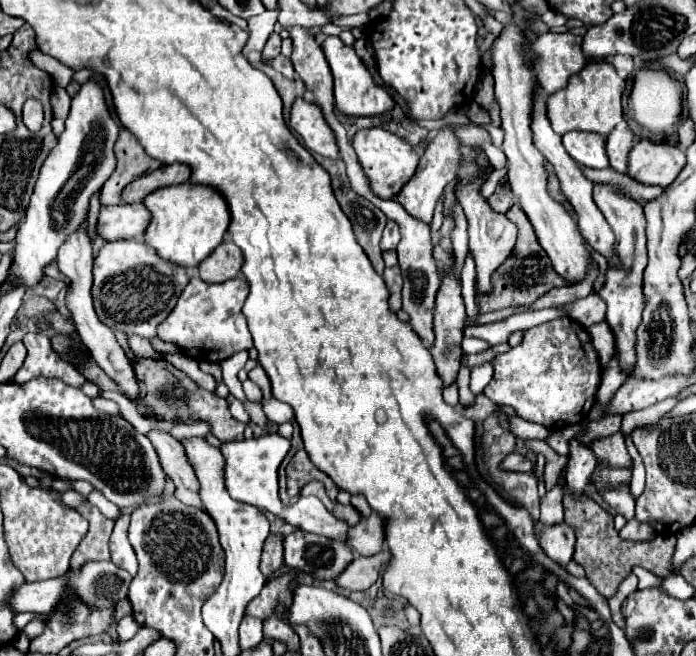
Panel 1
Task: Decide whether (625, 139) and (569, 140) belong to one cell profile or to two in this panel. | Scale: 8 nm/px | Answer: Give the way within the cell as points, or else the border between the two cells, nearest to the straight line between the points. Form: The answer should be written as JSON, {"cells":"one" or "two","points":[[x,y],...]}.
{"cells":"two","points":[[607,135],[606,150],[607,157],[609,158],[609,167]]}

